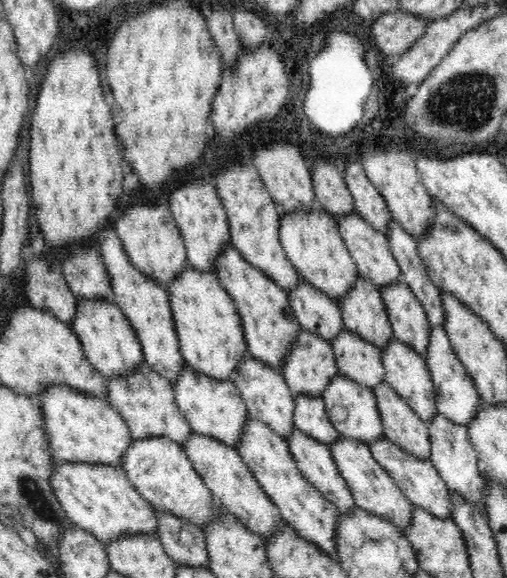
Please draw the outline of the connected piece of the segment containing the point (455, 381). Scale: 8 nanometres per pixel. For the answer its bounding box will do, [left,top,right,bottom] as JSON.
[423,325,483,427]

